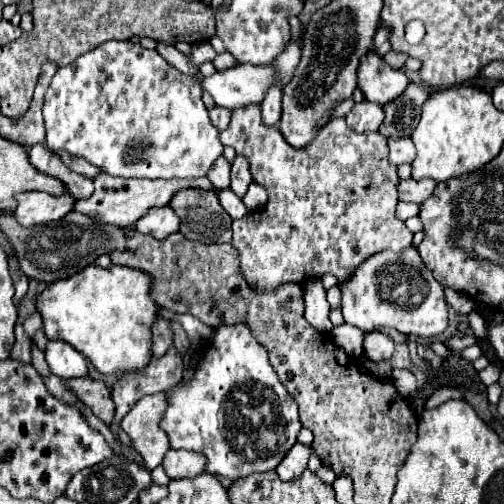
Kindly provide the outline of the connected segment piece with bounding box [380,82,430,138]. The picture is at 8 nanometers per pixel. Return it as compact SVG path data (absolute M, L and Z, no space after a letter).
M410 82L408 88L400 94L400 98L394 98L384 106L386 118L380 126L380 134L388 136L410 136L412 130L416 128L420 114L422 114L422 104L430 96L428 88L424 88L418 82Z

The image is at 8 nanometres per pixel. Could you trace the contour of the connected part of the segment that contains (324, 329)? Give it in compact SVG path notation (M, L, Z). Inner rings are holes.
M309 278L303 282L302 288L304 304L306 304L306 314L304 314L306 320L322 334L330 334L332 330L332 322L328 320L330 304L326 300L326 290L321 279Z

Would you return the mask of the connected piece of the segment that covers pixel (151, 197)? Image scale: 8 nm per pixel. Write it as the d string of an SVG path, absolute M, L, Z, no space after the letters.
M100 172L94 178L96 190L88 200L76 200L74 210L88 214L90 218L104 222L104 224L116 224L116 226L132 226L136 220L140 220L150 208L166 206L176 194L176 190L188 188L188 186L200 186L204 190L212 188L208 180L196 178L196 182L176 182L176 180L136 180L136 178L114 178L108 172Z

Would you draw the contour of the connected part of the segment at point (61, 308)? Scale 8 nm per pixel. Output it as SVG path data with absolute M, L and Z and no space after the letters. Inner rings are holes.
M112 264L110 268L88 266L72 278L48 284L46 290L36 296L36 310L42 314L42 328L46 338L62 340L74 346L84 358L88 358L96 366L98 372L112 376L140 370L150 362L150 330L156 320L156 308L158 306L148 296L148 276L116 264Z

